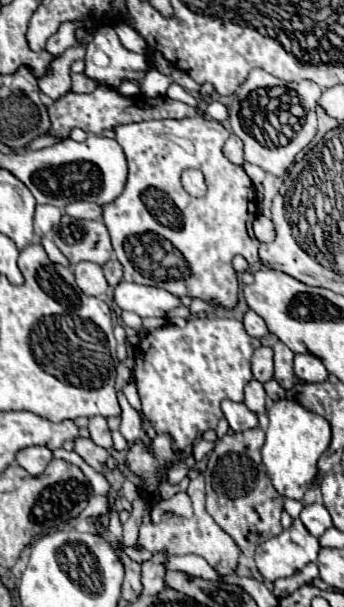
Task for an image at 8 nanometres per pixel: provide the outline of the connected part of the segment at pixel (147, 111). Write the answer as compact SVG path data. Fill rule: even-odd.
M100 84L94 92L90 94L78 94L78 92L68 92L62 98L54 100L48 106L48 116L50 116L50 130L48 134L54 138L68 138L72 128L82 128L88 134L102 134L104 130L112 130L118 124L130 124L130 122L142 122L142 120L154 120L154 118L186 118L186 116L196 116L196 108L170 100L164 96L158 98L148 98L148 96L122 96L118 90L112 86Z

